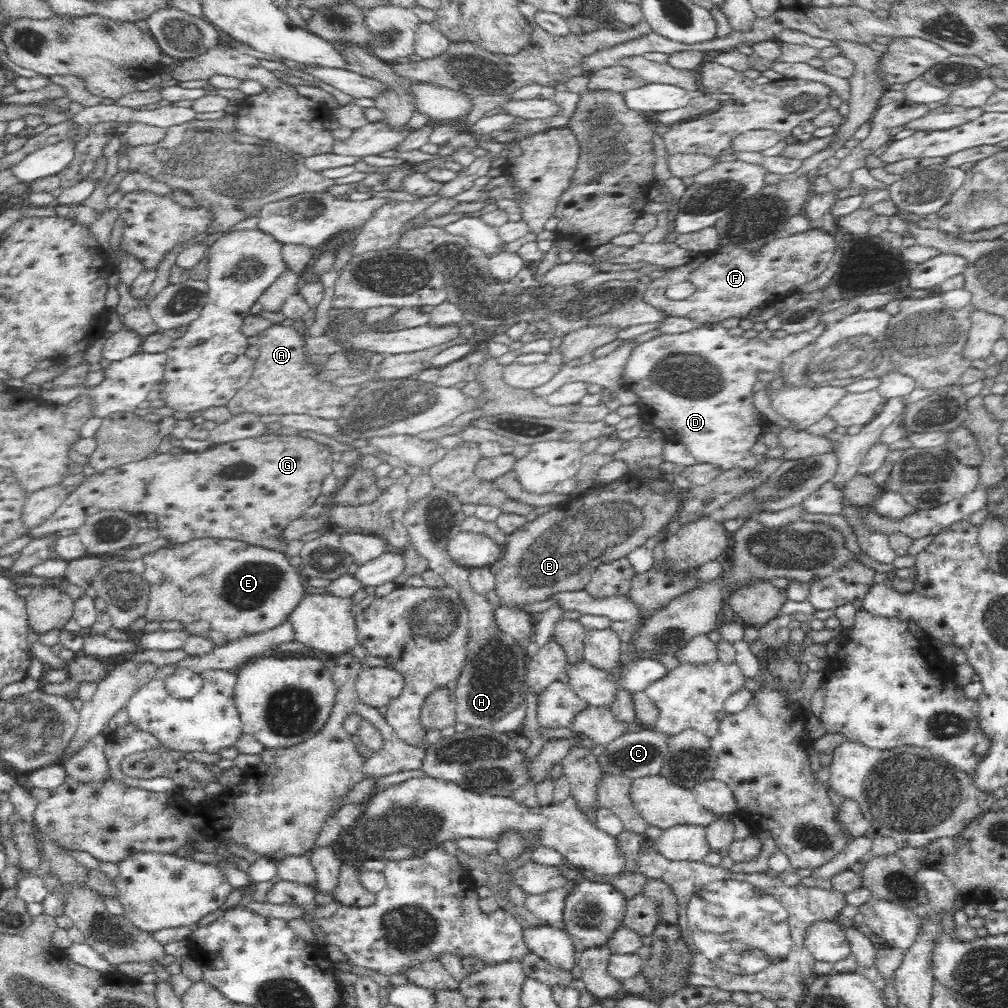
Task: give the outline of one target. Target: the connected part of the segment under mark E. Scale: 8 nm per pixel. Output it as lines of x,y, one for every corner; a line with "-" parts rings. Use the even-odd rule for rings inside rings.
206,537
202,539
189,540
184,544
175,544
173,548
162,547
150,554
143,556
145,562
145,571
143,578
149,582
151,586
149,591
149,601
145,619
148,622
170,622
170,620
178,620
184,626
184,630
190,635
196,635
204,638
209,638
216,645
223,645
233,642
234,639
240,639
246,635
257,635
258,633
269,631
271,628
277,627
284,621
288,620
289,614
294,610
294,607
303,599
305,578
299,574
294,568
296,562
291,560
281,552
274,552
274,549
262,548
248,544
246,541
230,540
228,538

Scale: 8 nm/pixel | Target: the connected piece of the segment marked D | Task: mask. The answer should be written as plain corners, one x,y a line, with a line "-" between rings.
706,323
690,332
680,332
680,334
663,334
640,343
630,352
623,375
624,387
634,391
639,402
650,406
651,427
663,432
663,440
684,443
696,462
711,464
721,468
721,472
728,472
732,468
753,469
762,463
766,456
752,453
752,446
762,434
762,427
770,424
763,414
760,412
756,414
758,410
754,407
756,389
753,388
758,386
758,374
771,372
774,375
786,356
802,350
806,344
818,338
824,332
824,328
826,326
818,324
815,328
797,334
790,334
784,338
772,336
767,340
736,336
723,328
720,323

